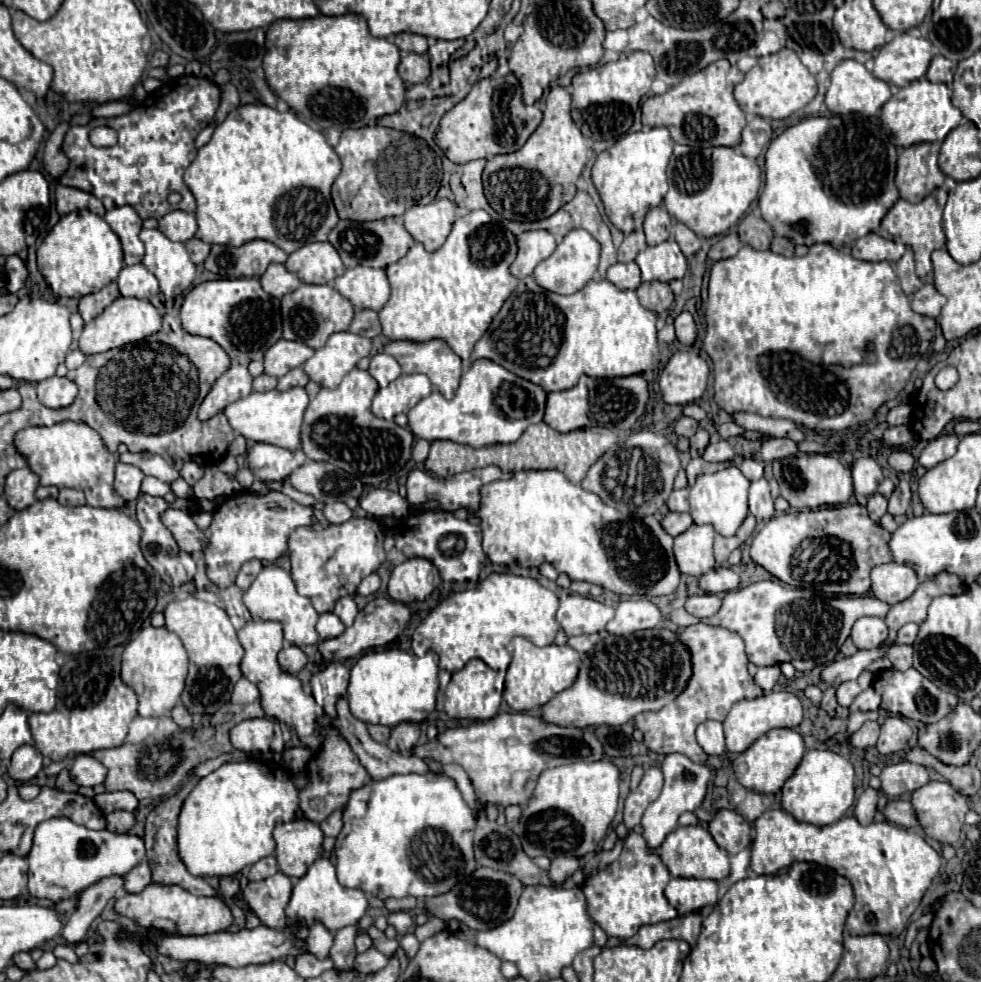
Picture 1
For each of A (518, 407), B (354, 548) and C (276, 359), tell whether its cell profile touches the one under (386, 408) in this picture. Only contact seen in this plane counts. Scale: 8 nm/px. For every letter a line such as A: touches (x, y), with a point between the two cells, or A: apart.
A: touches (420, 401)
B: apart
C: apart

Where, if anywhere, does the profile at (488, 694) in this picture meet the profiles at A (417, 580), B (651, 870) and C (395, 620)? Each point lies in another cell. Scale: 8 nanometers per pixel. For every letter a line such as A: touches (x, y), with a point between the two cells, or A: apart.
A: apart
B: apart
C: apart

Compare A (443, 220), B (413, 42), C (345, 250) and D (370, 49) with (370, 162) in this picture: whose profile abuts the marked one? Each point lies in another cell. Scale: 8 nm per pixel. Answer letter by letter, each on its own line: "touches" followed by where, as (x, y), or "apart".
A: touches (414, 205)
B: apart
C: touches (369, 220)
D: touches (353, 127)

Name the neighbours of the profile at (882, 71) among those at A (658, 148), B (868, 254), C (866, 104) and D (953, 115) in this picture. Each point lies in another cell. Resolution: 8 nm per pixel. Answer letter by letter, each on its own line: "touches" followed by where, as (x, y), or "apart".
A: apart
B: apart
C: touches (881, 79)
D: touches (910, 83)

